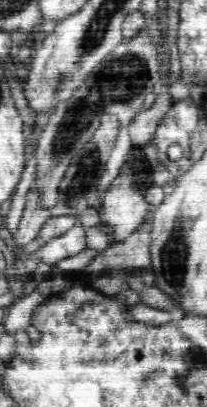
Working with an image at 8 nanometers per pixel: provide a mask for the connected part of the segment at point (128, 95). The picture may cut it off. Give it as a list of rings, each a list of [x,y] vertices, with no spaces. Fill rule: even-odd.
[[[144,25],[134,37],[122,40],[122,43],[109,53],[109,57],[100,63],[99,68],[87,77],[87,82],[80,85],[75,95],[60,104],[52,113],[34,153],[36,177],[33,184],[42,196],[42,208],[50,210],[58,205],[60,181],[64,179],[72,159],[78,155],[79,150],[93,139],[94,133],[99,129],[102,114],[114,114],[120,123],[118,139],[109,154],[100,179],[100,190],[105,192],[110,187],[112,181],[118,177],[126,155],[134,147],[129,137],[129,124],[144,110],[146,95],[157,92],[160,83],[158,53]]]

